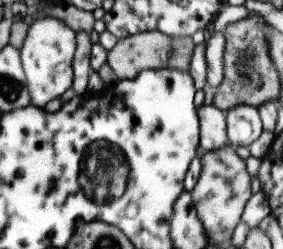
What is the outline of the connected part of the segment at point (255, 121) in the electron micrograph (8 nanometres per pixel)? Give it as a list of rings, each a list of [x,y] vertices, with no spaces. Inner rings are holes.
[[[238,105],[227,111],[228,142],[235,147],[249,146],[262,135],[262,119],[252,105]]]

